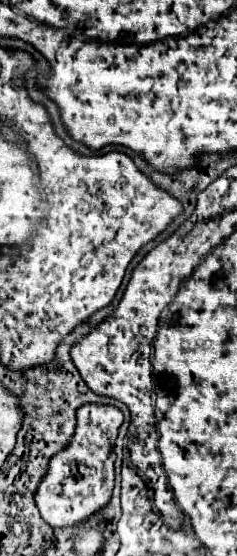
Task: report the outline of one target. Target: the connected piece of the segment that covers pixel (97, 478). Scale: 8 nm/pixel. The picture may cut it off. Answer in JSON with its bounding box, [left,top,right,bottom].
[34,405,122,527]

